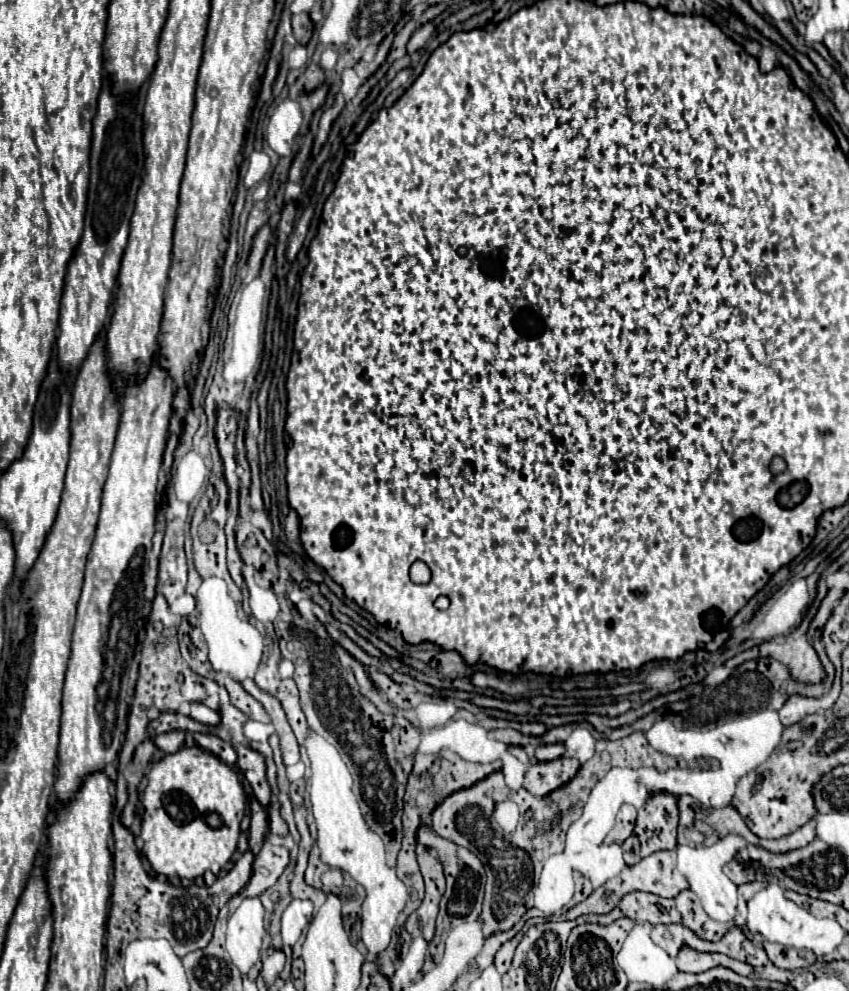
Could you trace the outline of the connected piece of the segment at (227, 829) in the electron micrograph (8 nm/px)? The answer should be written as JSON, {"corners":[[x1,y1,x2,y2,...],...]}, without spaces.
{"corners":[[184,746,176,754,168,754,164,760,152,764,142,806,144,818,140,836,144,840,144,854,156,874,164,874,166,878,178,876,194,880,212,870,218,876,234,856,240,838,240,822,246,816,246,794,236,772,220,758,202,752,198,746]]}

